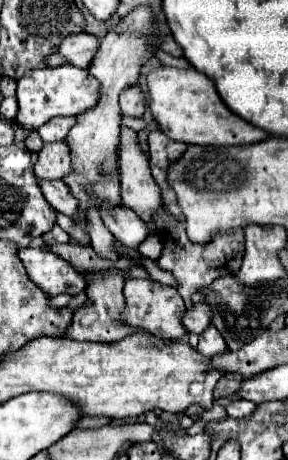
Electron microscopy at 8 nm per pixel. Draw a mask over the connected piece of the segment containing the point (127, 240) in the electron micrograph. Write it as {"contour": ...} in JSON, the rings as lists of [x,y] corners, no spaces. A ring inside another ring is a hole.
{"contour":[[[120,206],[116,212],[100,212],[102,222],[112,232],[112,236],[124,246],[136,250],[150,234],[146,222],[138,218],[130,208]]]}

